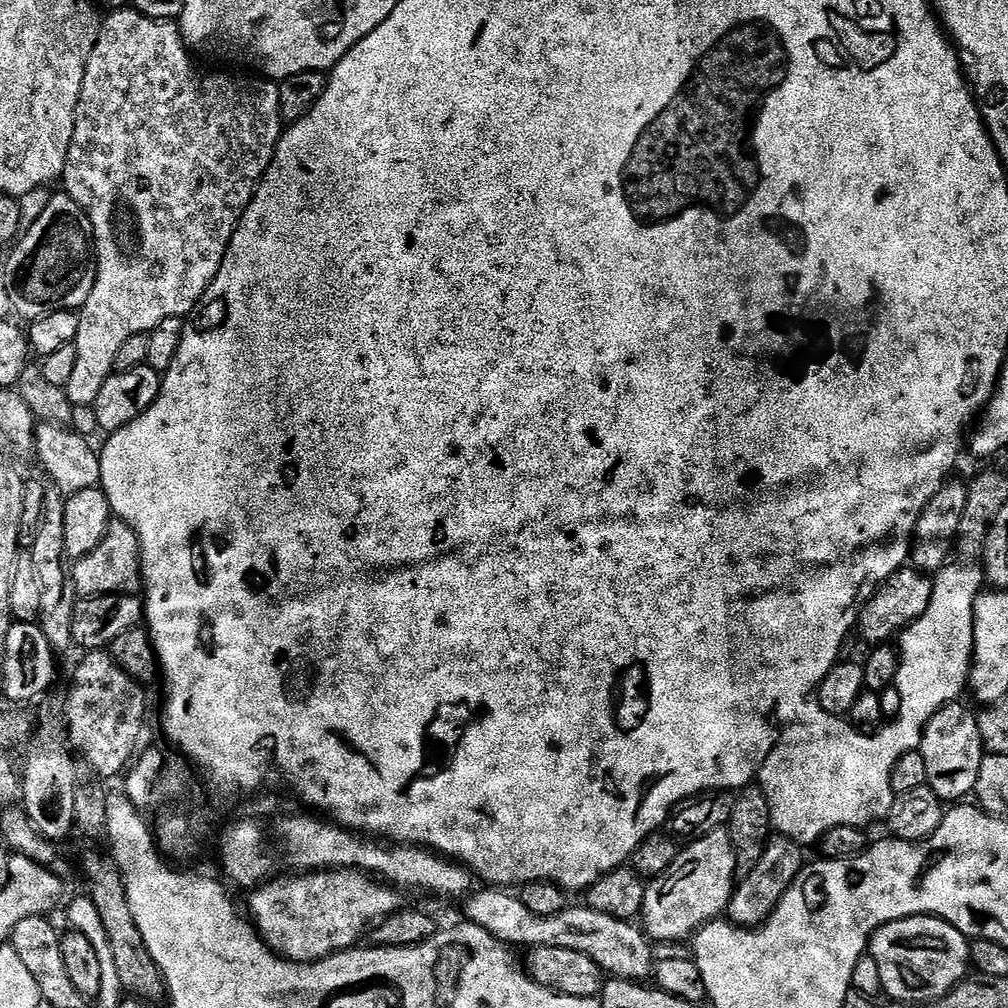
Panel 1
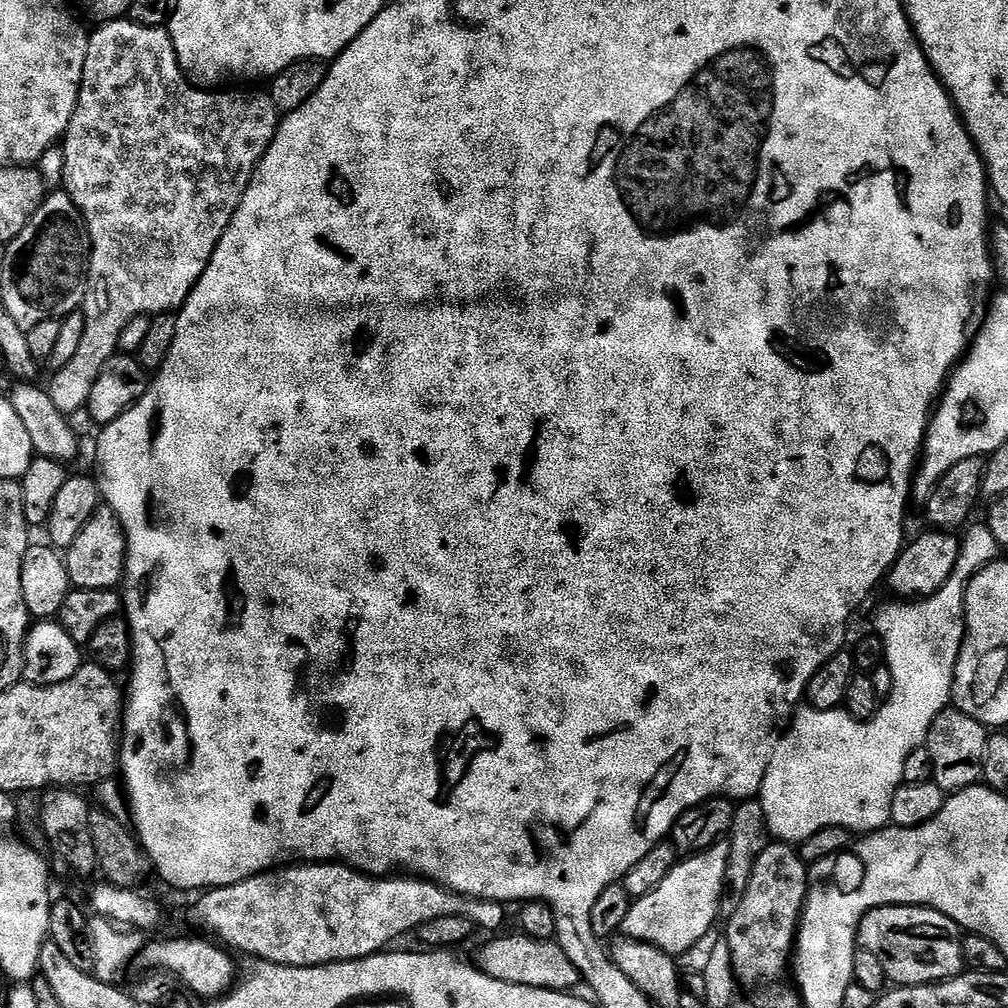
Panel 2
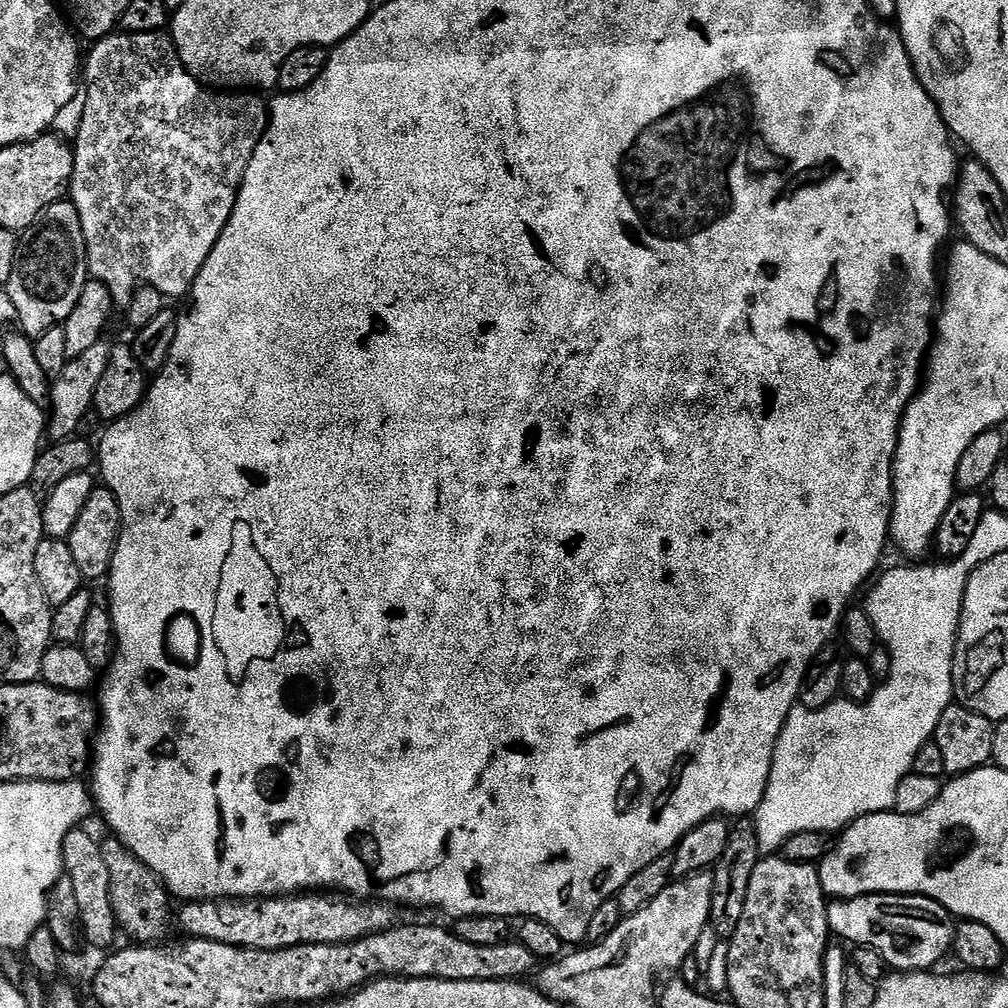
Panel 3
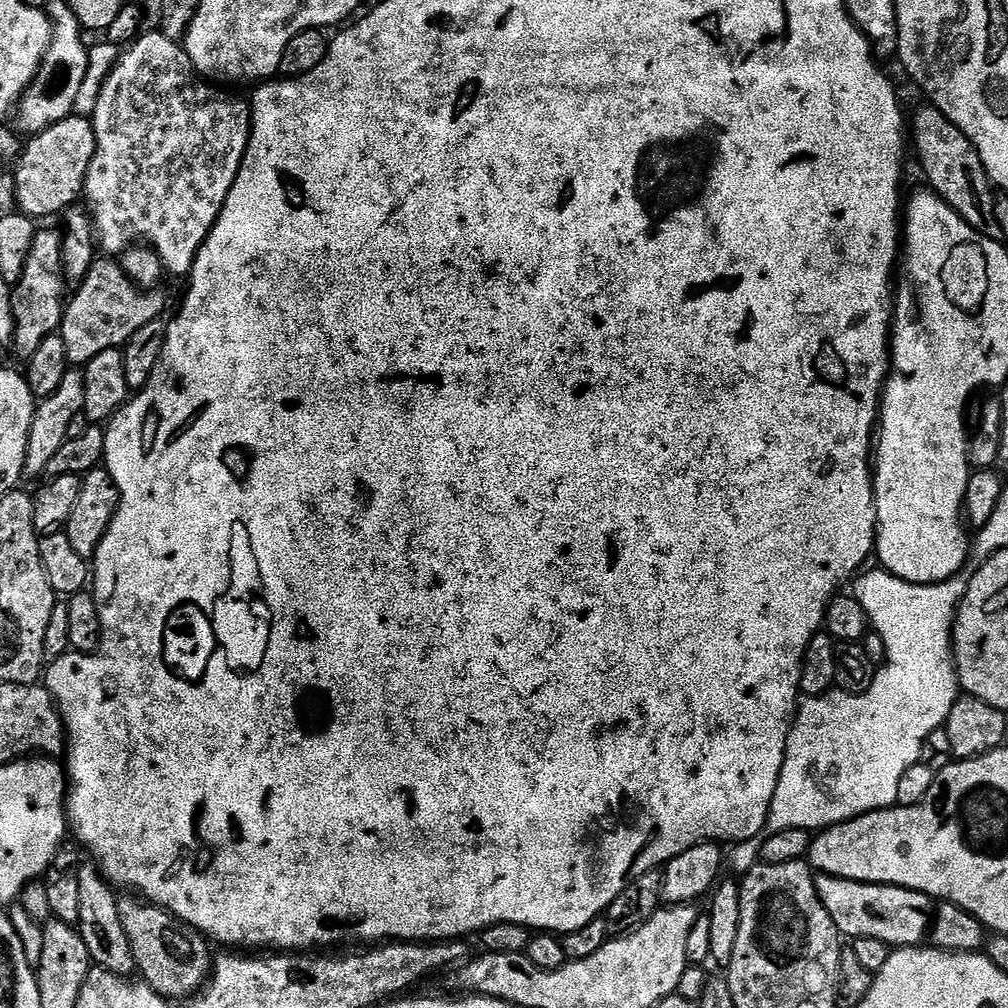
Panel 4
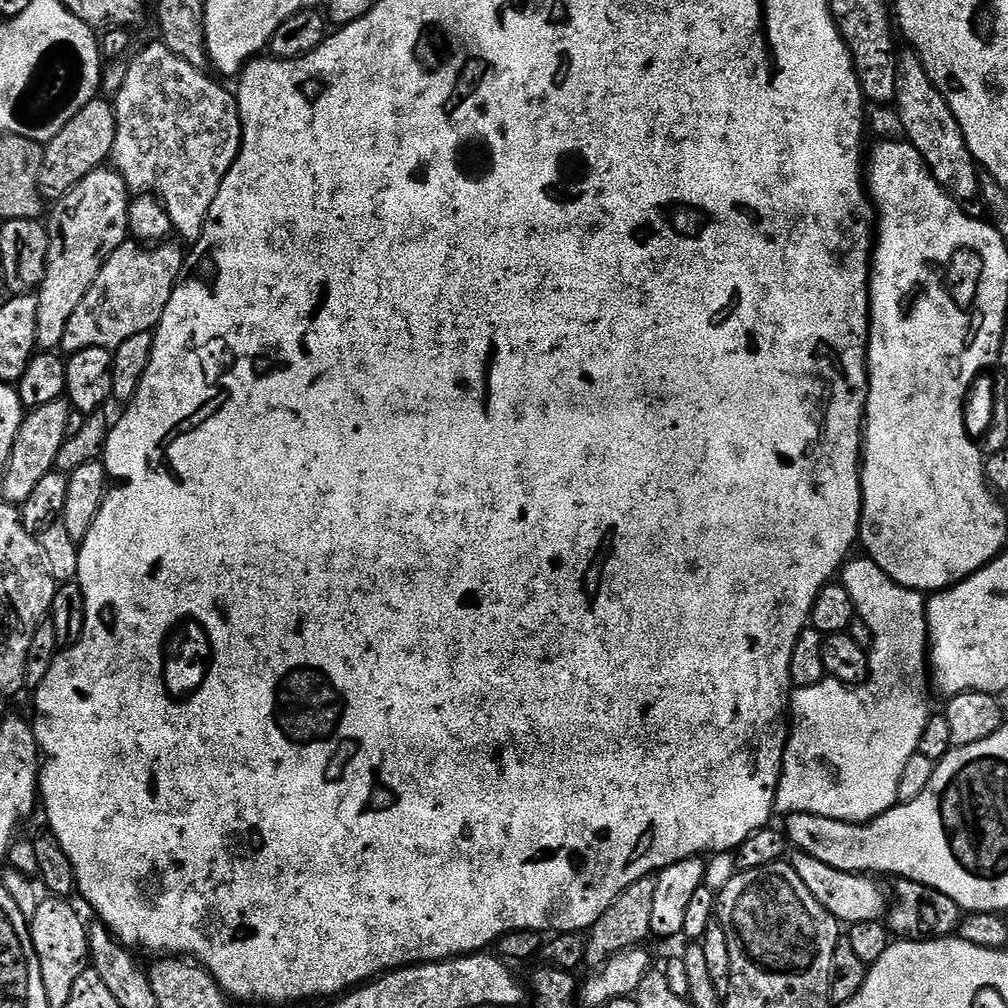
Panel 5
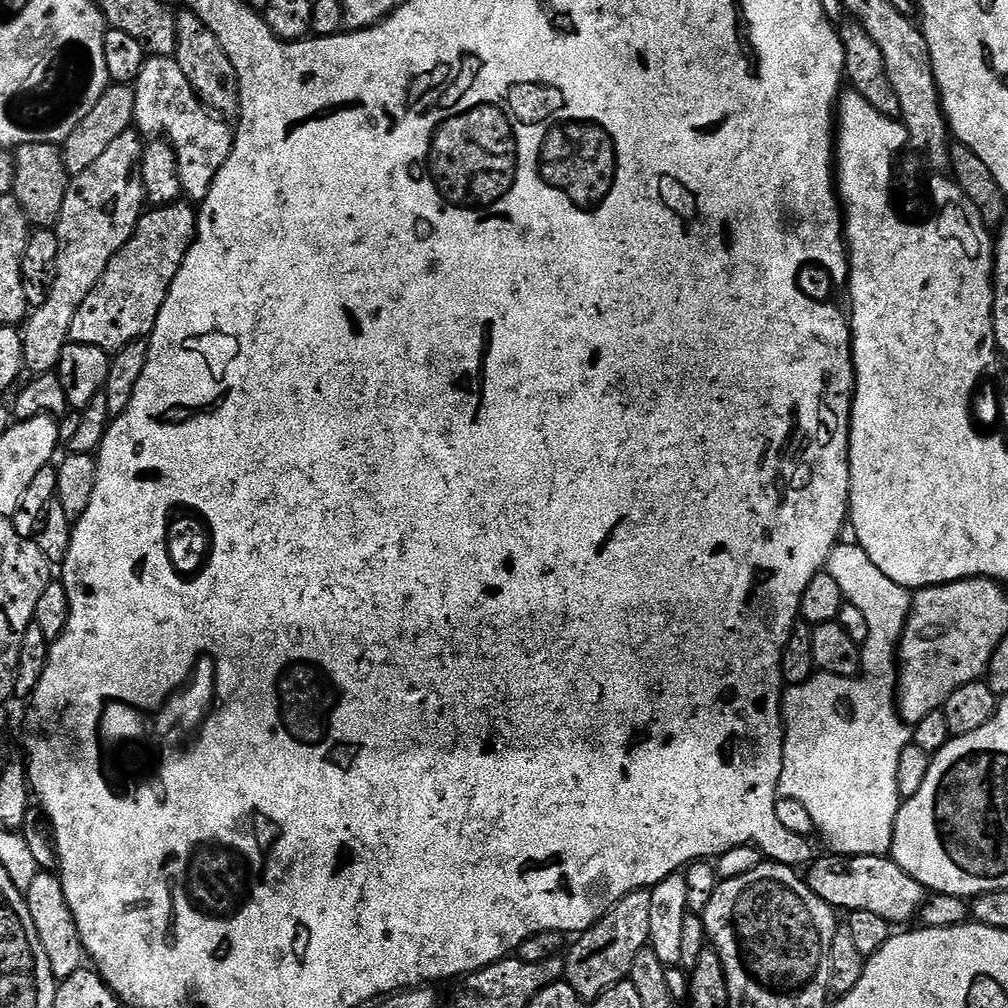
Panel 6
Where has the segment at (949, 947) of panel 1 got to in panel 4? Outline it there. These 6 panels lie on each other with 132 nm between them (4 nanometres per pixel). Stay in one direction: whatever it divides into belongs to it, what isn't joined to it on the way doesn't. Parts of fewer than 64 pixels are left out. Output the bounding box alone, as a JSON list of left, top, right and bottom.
[816,875,934,949]

